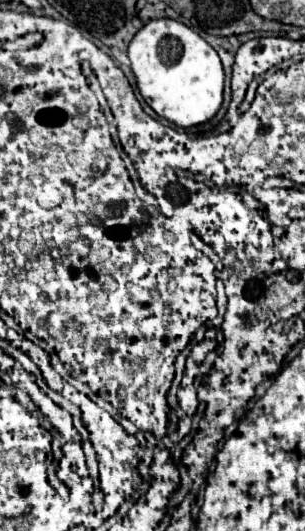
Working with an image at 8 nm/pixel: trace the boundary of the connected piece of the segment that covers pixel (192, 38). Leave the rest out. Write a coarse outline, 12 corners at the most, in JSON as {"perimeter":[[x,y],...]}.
{"perimeter":[[159,18],[127,48],[137,88],[189,128],[223,104],[217,52]]}

